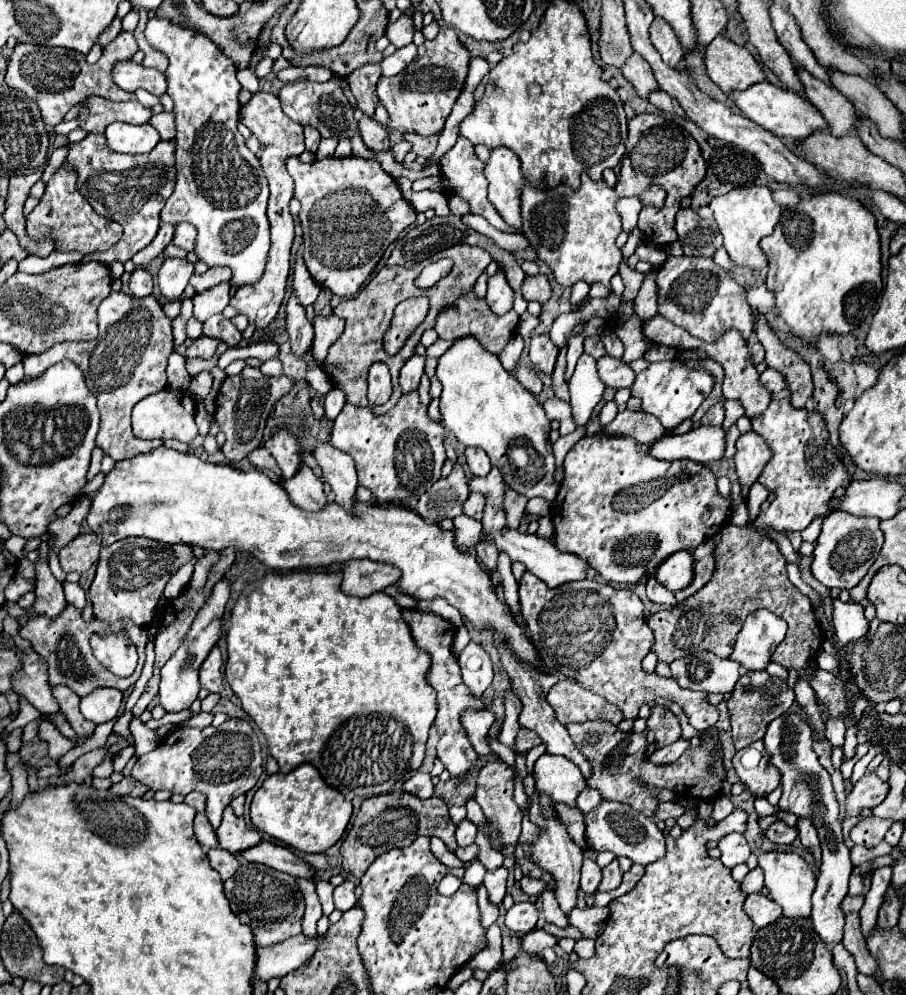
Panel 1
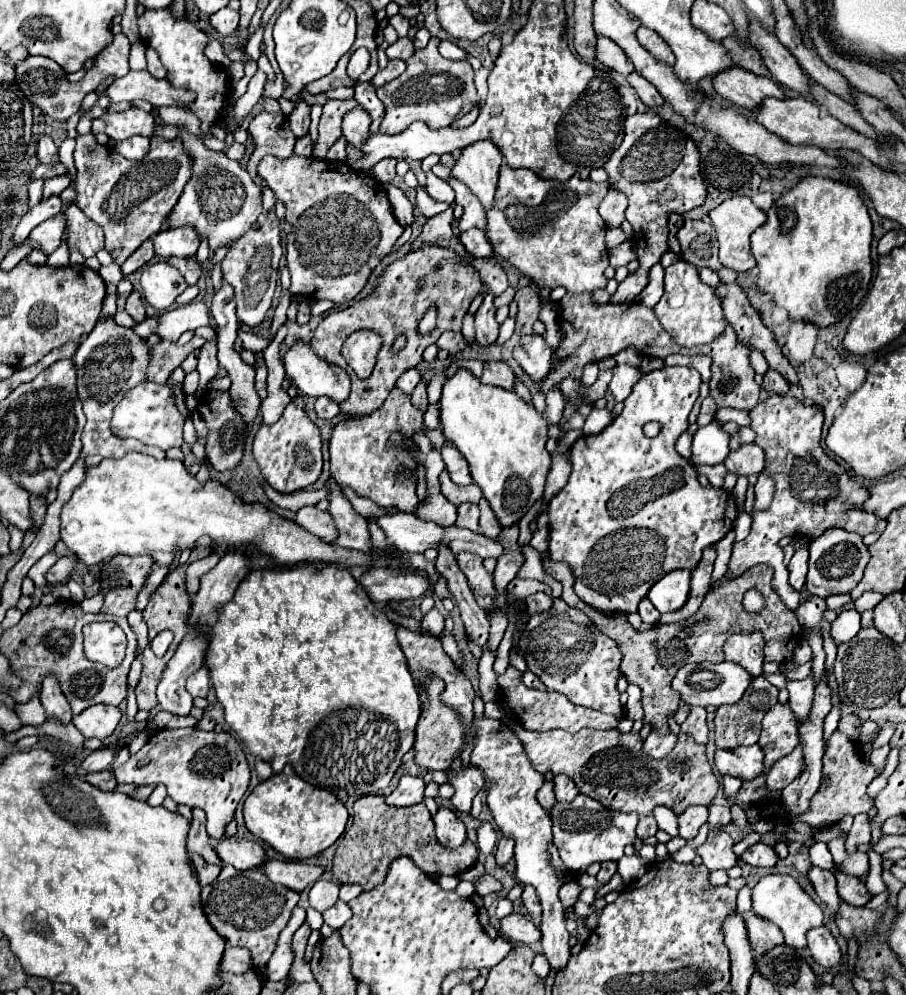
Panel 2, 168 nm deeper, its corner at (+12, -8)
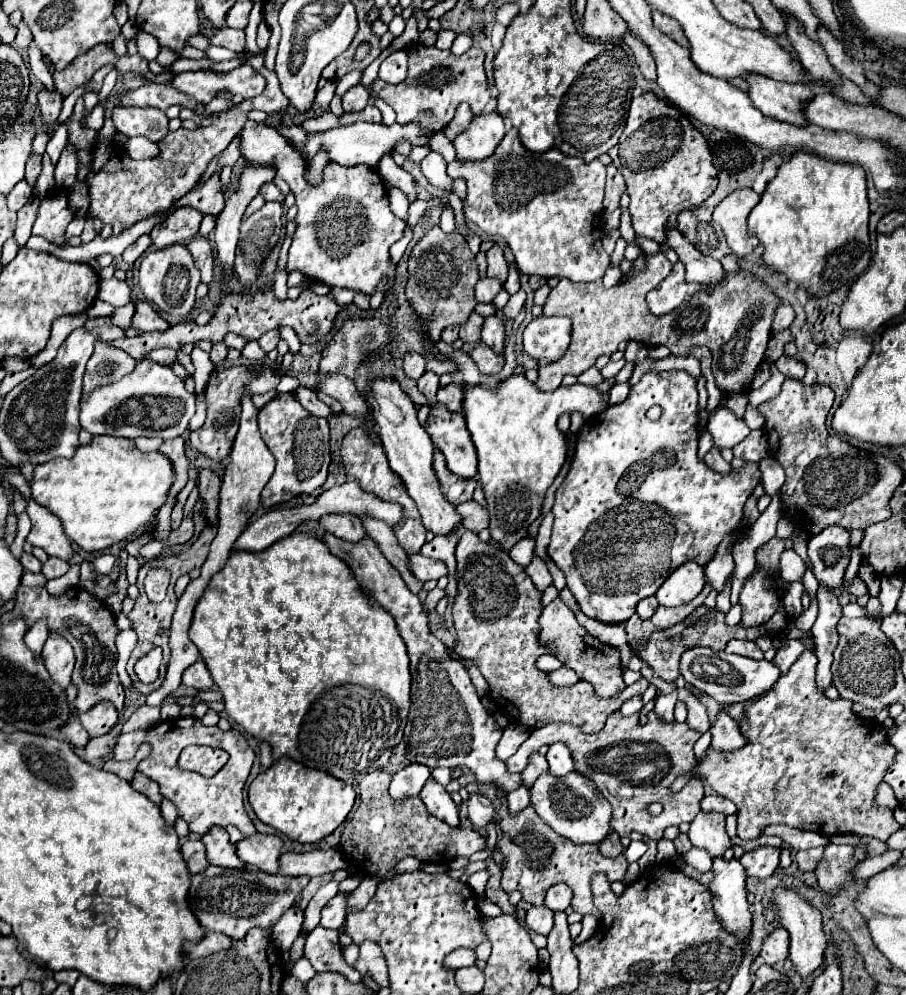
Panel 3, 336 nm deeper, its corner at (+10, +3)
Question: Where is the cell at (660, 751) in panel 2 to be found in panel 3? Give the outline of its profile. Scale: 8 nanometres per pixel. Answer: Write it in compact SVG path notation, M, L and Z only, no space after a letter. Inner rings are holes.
M673 689L671 693L659 693L655 699L655 713L663 721L675 721L675 717L673 717L675 703L677 703L677 689Z

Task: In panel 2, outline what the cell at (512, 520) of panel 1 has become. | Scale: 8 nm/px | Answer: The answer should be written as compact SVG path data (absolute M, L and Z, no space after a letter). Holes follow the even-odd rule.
M483 498L483 500L479 502L479 508L481 508L481 526L479 526L479 530L481 530L485 536L489 536L489 538L497 538L499 532L503 530L503 526L499 524L497 516L493 514L489 502Z

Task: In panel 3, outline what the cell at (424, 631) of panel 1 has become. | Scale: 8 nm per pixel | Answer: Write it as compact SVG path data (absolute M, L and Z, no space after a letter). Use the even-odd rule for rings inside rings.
M471 795L467 805L469 805L469 819L477 829L485 831L485 827L491 821L495 821L495 805L487 797Z

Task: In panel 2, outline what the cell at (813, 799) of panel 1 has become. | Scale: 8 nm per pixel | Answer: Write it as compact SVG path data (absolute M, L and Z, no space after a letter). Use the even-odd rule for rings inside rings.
M811 928L809 930L807 950L825 968L831 968L841 960L841 950L837 946L837 940L827 928Z

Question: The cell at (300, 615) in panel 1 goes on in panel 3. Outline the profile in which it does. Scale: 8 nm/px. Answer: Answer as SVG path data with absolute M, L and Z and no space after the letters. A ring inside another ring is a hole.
M293 533L289 537L279 539L277 543L273 543L271 547L259 553L233 549L225 567L211 577L203 599L199 599L195 605L189 639L197 645L201 659L205 661L215 685L223 693L227 715L249 735L261 741L267 741L273 747L275 759L285 755L303 763L305 767L319 769L337 779L353 783L355 777L385 767L389 763L393 747L403 739L403 729L411 707L411 673L409 673L409 657L407 657L403 639L397 631L395 619L361 591L357 579L353 577L347 565L339 561L339 557L333 557L323 541L311 535Z

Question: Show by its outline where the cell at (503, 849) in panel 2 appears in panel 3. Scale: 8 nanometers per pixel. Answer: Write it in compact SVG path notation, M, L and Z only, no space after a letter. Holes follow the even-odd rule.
M523 783L521 789L517 789L517 791L513 789L513 791L509 793L509 811L511 811L511 809L515 809L515 811L519 809L519 811L521 811L521 809L525 809L527 805L529 805L529 787Z

